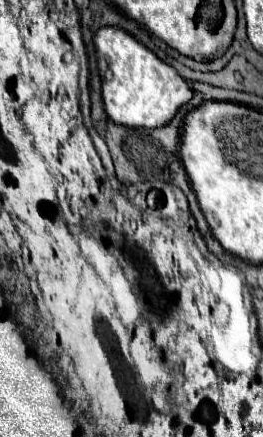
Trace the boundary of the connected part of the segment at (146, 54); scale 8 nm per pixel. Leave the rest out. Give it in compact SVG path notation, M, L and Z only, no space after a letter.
M105 26L95 34L95 46L99 62L107 64L111 70L111 80L103 80L103 102L113 122L123 126L159 128L175 116L179 106L193 98L191 84L129 32Z

